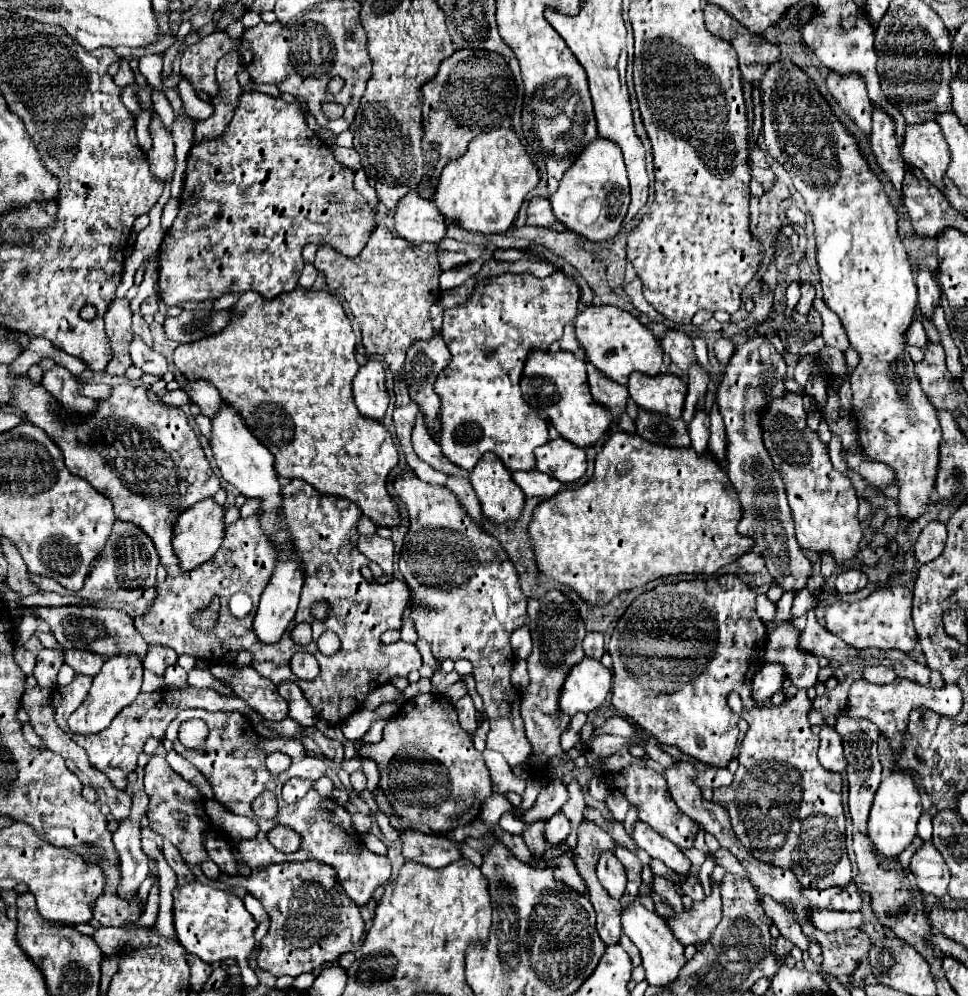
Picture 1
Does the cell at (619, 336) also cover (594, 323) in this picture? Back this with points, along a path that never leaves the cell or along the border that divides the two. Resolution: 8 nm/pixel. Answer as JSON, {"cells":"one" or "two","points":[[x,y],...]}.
{"cells":"one","points":[[607,333]]}

